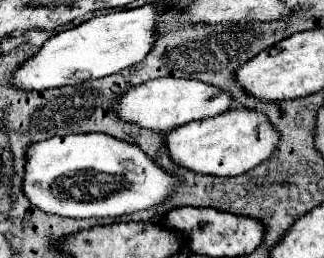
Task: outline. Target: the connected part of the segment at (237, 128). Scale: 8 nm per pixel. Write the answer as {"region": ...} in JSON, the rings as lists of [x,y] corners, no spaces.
{"region":[[[241,108],[227,110],[219,116],[201,122],[189,122],[189,126],[171,130],[167,136],[167,148],[177,164],[193,172],[213,176],[239,176],[269,160],[273,156],[273,150],[277,150],[279,138],[281,136],[277,134],[277,130],[269,126],[269,120],[261,112]]]}

